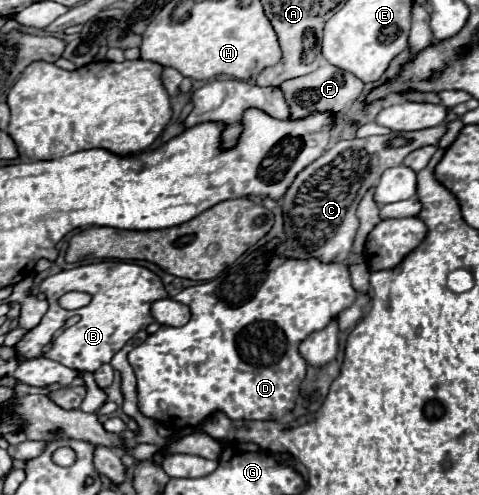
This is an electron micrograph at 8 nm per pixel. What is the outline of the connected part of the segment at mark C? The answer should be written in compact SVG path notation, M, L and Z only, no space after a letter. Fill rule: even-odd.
M440 124L416 132L390 132L386 136L338 140L334 148L330 148L324 156L314 160L296 176L286 196L282 198L284 230L288 240L284 256L316 256L322 262L346 262L352 250L354 234L358 230L356 206L368 188L378 182L386 168L400 166L412 150L438 144L444 132L446 124Z

